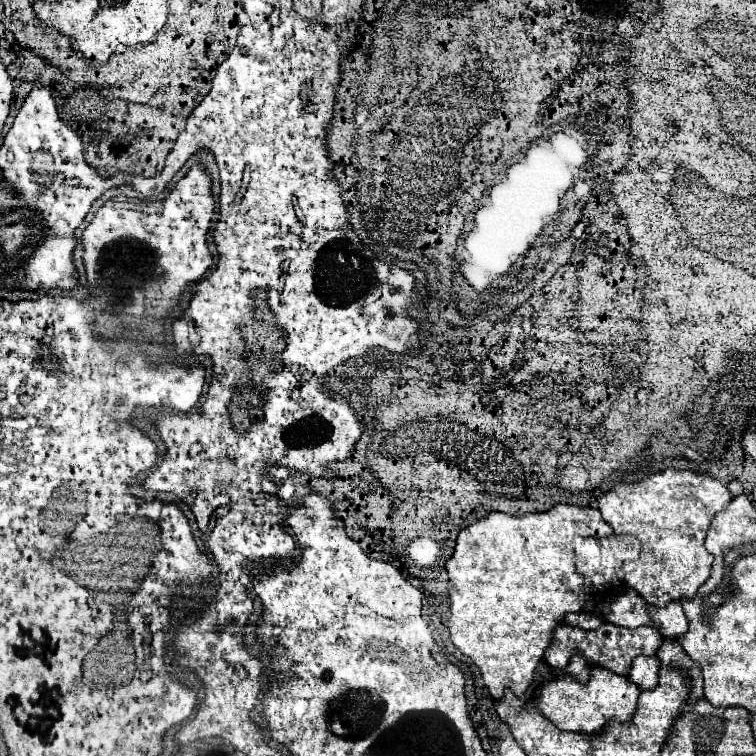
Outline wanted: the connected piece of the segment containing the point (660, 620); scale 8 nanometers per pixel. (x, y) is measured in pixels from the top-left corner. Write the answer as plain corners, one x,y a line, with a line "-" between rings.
672,601
666,607
648,607
648,615
652,625
662,633
664,639
680,639
688,631
688,621
682,611
680,601

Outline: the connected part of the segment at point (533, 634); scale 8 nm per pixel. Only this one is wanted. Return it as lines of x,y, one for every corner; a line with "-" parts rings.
556,505
546,513
534,513
524,517
508,517
506,513
490,513
484,519
468,525
456,539
456,551
446,561
450,579
450,639
470,657
482,671
484,683
494,699
502,699
504,689
512,689
522,695
534,677
534,667
542,659
544,651
552,643
554,631
564,625
568,613
586,611
588,599
598,601
600,591
588,585
574,569
572,541
578,535
608,537
614,529
602,521
600,511
594,507

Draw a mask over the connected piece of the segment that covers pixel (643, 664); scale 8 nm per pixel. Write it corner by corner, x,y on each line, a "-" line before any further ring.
636,657
628,677
642,689
654,689
658,685
658,667
658,657

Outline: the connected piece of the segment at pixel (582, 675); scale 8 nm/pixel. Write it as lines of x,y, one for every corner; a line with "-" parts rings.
574,655
572,661
570,661
570,665
568,665
564,671
558,671
558,675
562,675
562,673
570,673
570,675
574,675
578,681
588,681
588,667
590,667
590,665
586,663
584,657

